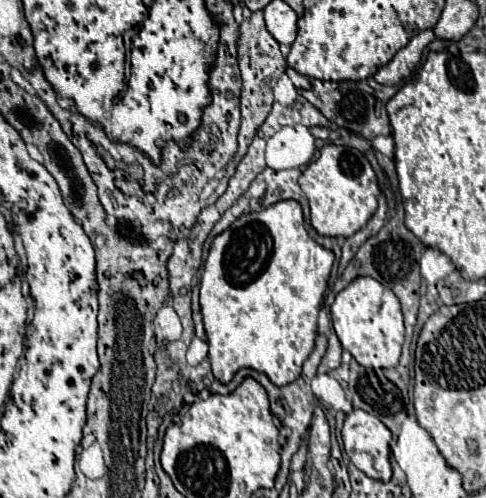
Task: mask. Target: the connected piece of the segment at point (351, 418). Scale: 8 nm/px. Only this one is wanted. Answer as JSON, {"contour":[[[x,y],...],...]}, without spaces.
{"contour":[[[354,409],[346,415],[342,427],[344,451],[350,461],[372,479],[388,481],[392,477],[388,453],[392,435],[388,427],[374,415]]]}

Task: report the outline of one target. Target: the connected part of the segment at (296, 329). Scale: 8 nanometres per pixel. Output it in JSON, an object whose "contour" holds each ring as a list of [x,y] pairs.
{"contour":[[[294,199],[278,201],[256,213],[250,211],[216,235],[200,277],[200,309],[214,377],[228,383],[238,369],[252,367],[266,373],[274,385],[294,381],[302,371],[302,363],[314,349],[318,309],[322,305],[332,263],[334,253],[308,235],[300,203]]]}

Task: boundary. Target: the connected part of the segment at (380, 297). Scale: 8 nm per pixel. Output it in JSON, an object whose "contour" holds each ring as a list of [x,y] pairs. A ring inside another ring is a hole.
{"contour":[[[356,277],[336,295],[330,307],[330,317],[342,347],[350,351],[362,367],[388,369],[398,363],[404,341],[404,323],[400,301],[388,287],[372,277]]]}

